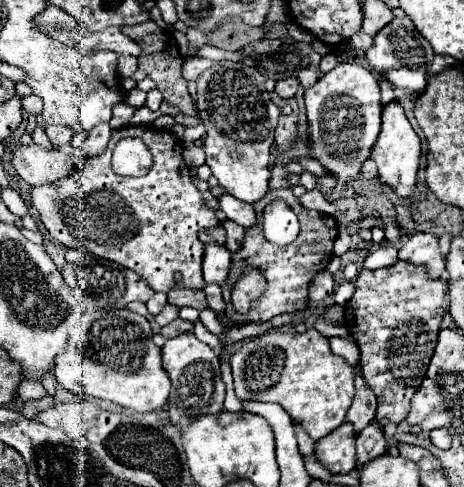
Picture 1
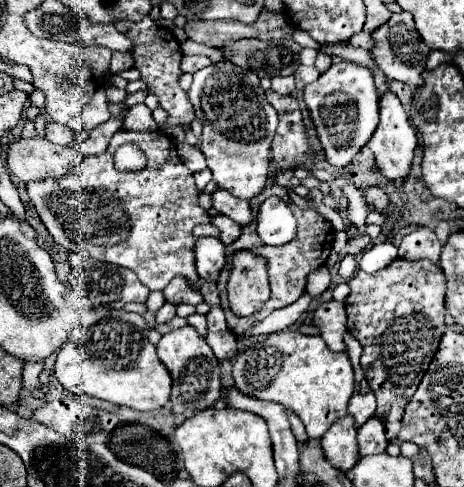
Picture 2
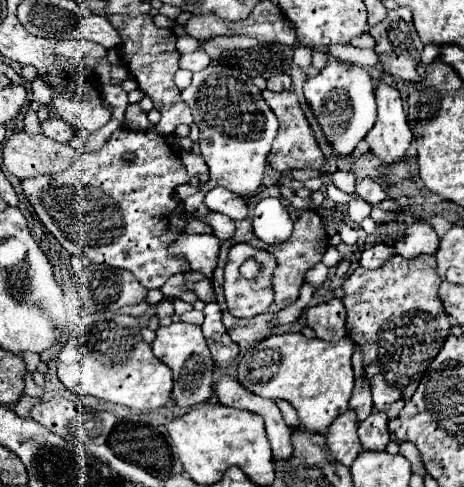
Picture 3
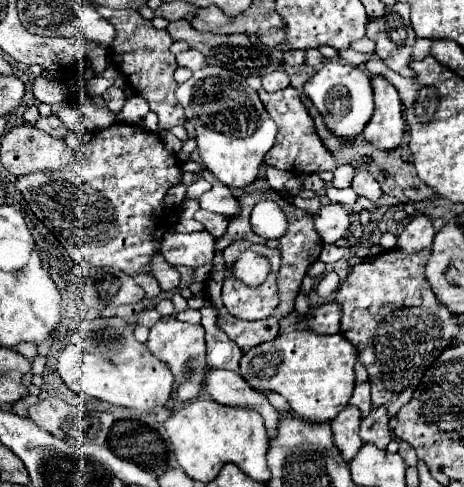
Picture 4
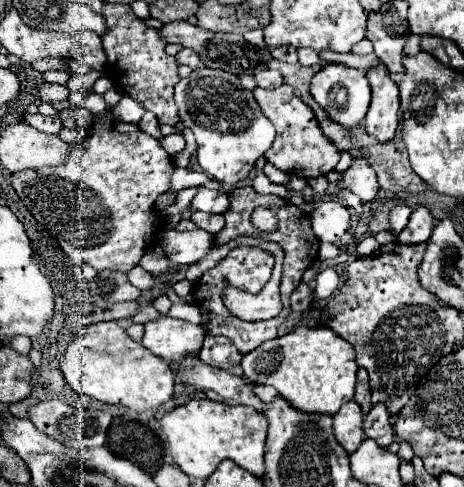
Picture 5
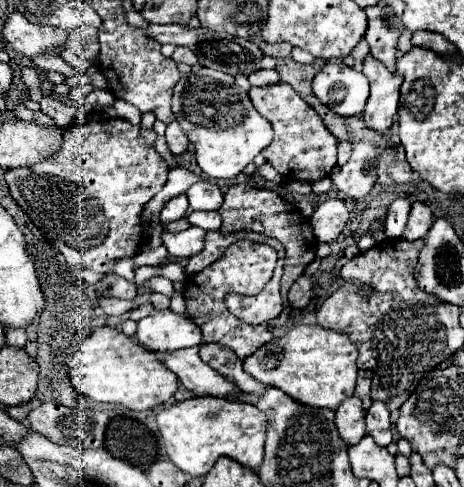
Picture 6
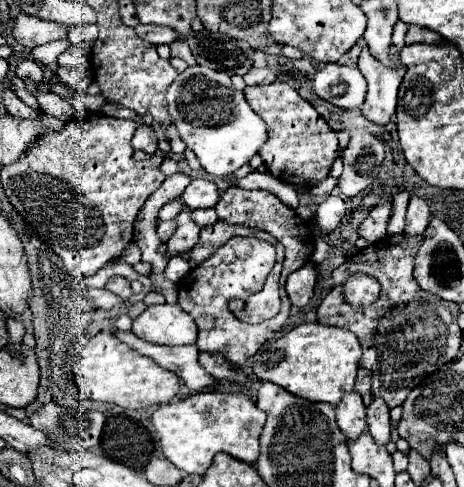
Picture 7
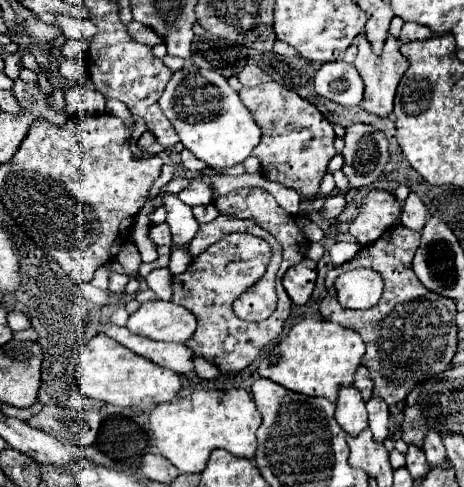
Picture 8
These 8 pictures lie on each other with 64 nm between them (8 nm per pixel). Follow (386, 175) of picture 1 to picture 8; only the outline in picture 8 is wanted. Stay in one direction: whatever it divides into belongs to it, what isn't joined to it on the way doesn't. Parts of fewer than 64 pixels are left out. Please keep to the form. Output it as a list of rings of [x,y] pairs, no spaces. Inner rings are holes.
[[[360,34],[356,36],[356,46],[358,46],[358,56],[354,60],[354,66],[356,70],[360,72],[362,80],[364,80],[364,102],[362,102],[362,108],[376,114],[376,116],[388,116],[392,112],[392,106],[394,106],[394,94],[396,94],[396,86],[400,82],[400,78],[404,76],[404,72],[408,70],[410,62],[400,54],[398,50],[398,40],[394,36],[388,36],[388,40],[384,42],[384,50],[382,54],[374,54],[366,36]]]

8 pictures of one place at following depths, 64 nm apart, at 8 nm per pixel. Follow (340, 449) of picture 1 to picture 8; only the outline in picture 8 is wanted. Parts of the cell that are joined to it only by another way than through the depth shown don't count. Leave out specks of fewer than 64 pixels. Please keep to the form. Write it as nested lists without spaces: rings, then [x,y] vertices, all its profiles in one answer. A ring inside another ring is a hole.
[[[340,388],[336,402],[336,422],[352,436],[366,428],[366,402],[358,388]]]

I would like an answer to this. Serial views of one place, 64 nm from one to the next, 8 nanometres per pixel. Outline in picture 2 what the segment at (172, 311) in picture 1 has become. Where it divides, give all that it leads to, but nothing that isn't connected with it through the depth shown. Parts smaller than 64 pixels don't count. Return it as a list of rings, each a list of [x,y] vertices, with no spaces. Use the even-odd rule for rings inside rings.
[[[166,302],[158,312],[156,312],[156,322],[170,322],[176,316],[176,306]]]

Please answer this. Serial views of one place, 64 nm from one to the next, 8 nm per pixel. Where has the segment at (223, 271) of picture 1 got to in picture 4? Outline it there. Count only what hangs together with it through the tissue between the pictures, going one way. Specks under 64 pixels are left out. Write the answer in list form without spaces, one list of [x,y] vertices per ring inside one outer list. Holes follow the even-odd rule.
[[[206,230],[192,234],[170,232],[162,238],[162,256],[172,266],[202,266],[214,258],[214,236]]]

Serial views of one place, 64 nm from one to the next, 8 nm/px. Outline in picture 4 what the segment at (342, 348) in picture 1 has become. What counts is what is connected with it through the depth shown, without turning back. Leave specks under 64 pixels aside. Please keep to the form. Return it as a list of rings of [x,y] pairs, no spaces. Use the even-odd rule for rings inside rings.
[[[328,302],[308,314],[308,326],[320,334],[336,334],[340,332],[340,308],[336,302]]]

